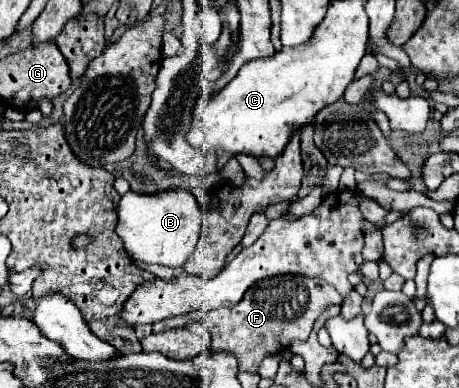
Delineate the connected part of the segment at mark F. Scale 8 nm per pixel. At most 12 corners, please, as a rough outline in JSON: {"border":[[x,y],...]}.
{"border":[[293,274],[207,312],[213,352],[257,372],[343,298]]}

